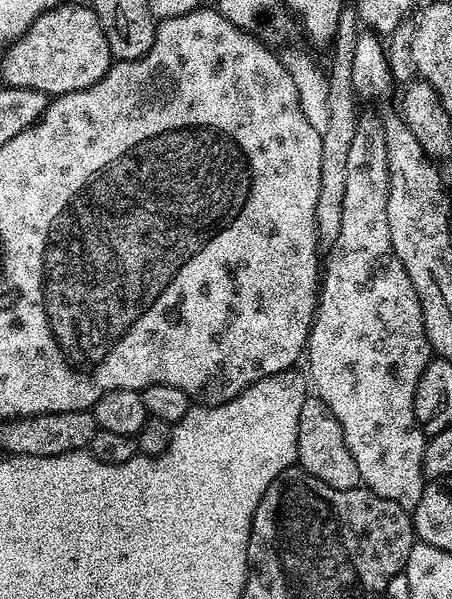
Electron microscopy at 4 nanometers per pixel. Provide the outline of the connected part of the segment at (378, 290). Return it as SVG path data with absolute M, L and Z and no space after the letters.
M363 114L358 120L356 135L352 137L352 147L348 149L348 163L344 169L344 217L340 220L340 237L336 237L336 245L328 248L327 257L324 259L324 270L320 275L320 290L318 292L318 305L314 312L314 324L310 326L310 336L306 338L304 352L305 362L310 362L308 379L312 384L313 394L328 405L328 409L340 421L340 429L344 433L344 441L348 445L348 453L352 453L352 461L356 461L356 469L360 469L362 486L372 493L376 493L381 499L396 501L396 505L412 509L416 501L420 501L424 486L422 462L424 461L424 449L426 448L427 434L418 426L414 416L414 394L416 385L424 373L424 369L430 364L432 352L430 342L424 329L424 317L420 309L420 301L416 297L416 289L412 289L412 281L408 281L408 273L404 265L396 257L392 249L392 237L388 233L388 189L390 178L388 177L388 149L386 148L386 128L383 120L374 115Z

